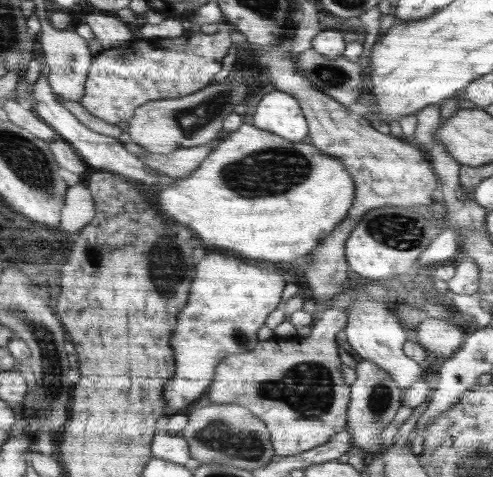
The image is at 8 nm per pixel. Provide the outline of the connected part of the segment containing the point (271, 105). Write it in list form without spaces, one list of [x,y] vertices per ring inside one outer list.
[[[276,88],[262,96],[256,112],[247,117],[256,128],[282,136],[284,140],[302,142],[309,134],[299,99]]]

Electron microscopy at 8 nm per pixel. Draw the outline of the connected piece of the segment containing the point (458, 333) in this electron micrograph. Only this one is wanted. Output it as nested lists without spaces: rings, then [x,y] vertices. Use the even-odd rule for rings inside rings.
[[[428,319],[417,326],[414,337],[432,356],[447,355],[450,358],[463,346],[466,334],[448,321]]]

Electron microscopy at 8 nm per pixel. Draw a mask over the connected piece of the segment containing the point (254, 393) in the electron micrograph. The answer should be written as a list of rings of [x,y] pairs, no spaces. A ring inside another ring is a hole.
[[[330,308],[311,325],[308,338],[284,340],[274,337],[260,341],[260,348],[254,348],[252,352],[228,356],[230,360],[219,364],[220,370],[216,371],[208,400],[214,404],[244,404],[244,408],[252,408],[270,430],[271,444],[280,457],[300,455],[328,442],[349,422],[350,386],[340,372],[338,344],[334,340],[346,325],[345,310]]]

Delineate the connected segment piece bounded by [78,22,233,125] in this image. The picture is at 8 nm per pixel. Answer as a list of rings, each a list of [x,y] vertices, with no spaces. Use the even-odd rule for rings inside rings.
[[[227,22],[225,26],[213,34],[200,31],[180,38],[137,38],[126,50],[103,49],[90,63],[84,96],[78,102],[90,114],[116,125],[120,121],[130,122],[143,104],[188,96],[208,87],[214,74],[220,72],[222,60],[230,48],[233,28],[229,28]]]

